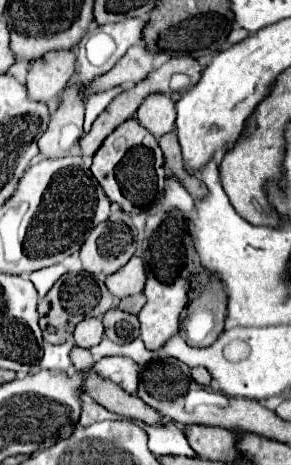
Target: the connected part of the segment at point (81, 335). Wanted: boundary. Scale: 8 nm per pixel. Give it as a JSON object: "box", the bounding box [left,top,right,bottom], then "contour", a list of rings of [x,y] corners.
{"box":[75,318,103,348],"contour":[[[87,318],[83,322],[77,324],[75,332],[75,344],[81,346],[81,348],[93,348],[101,342],[103,338],[103,324],[99,318]]]}

